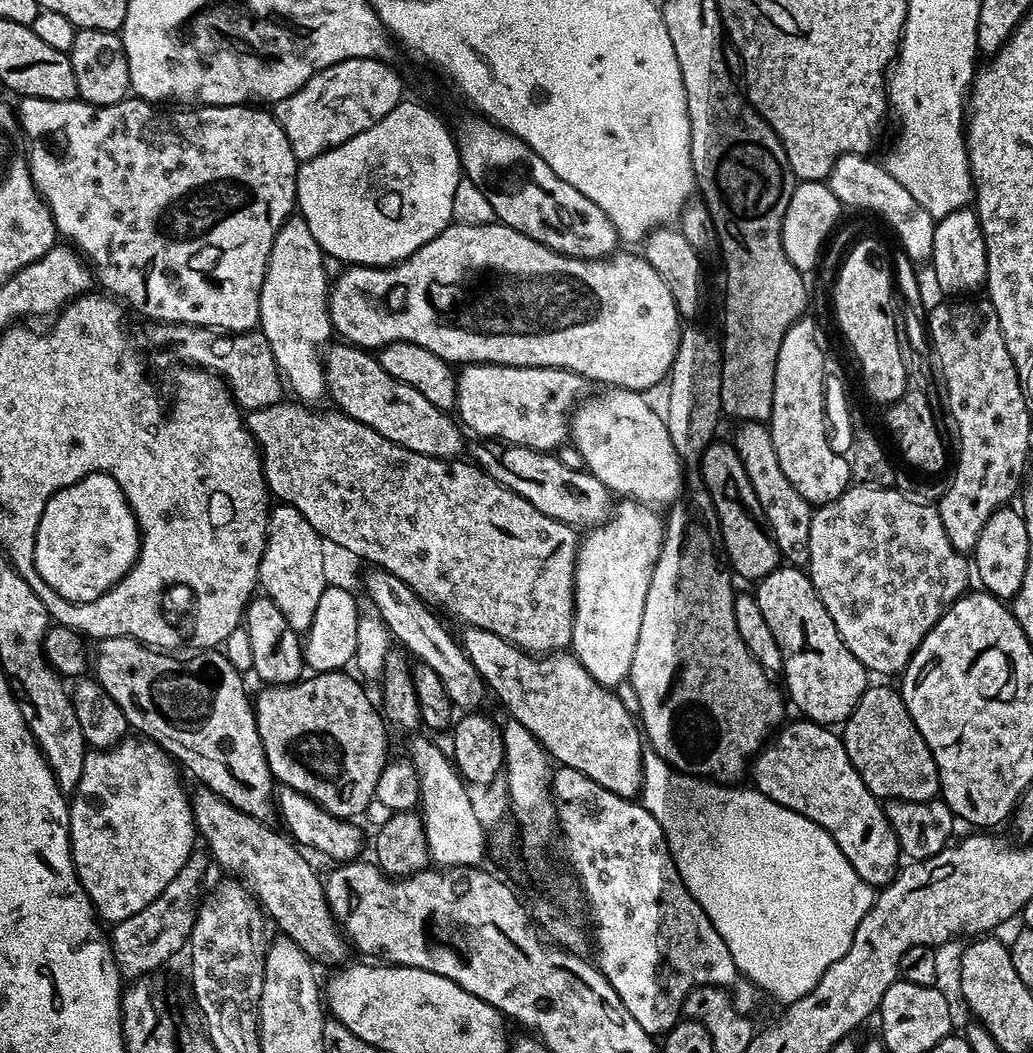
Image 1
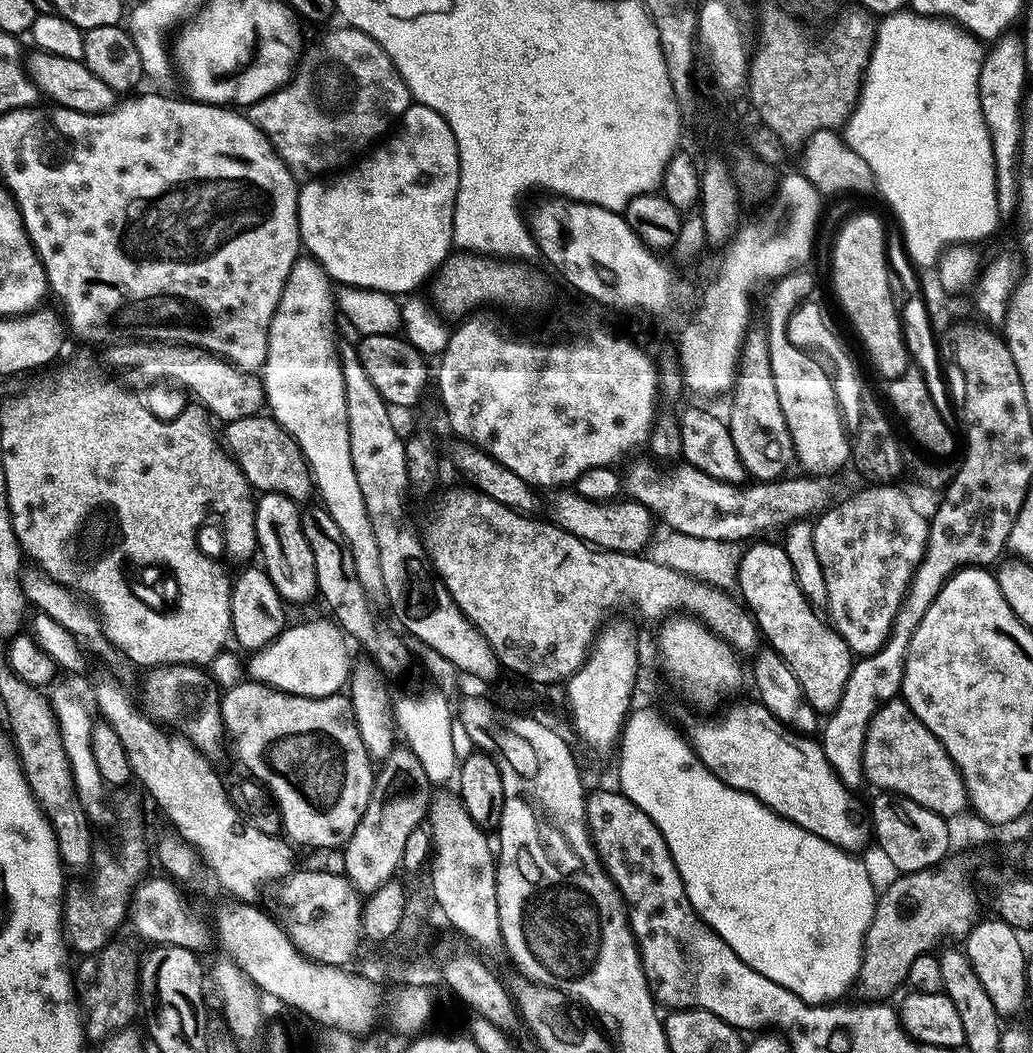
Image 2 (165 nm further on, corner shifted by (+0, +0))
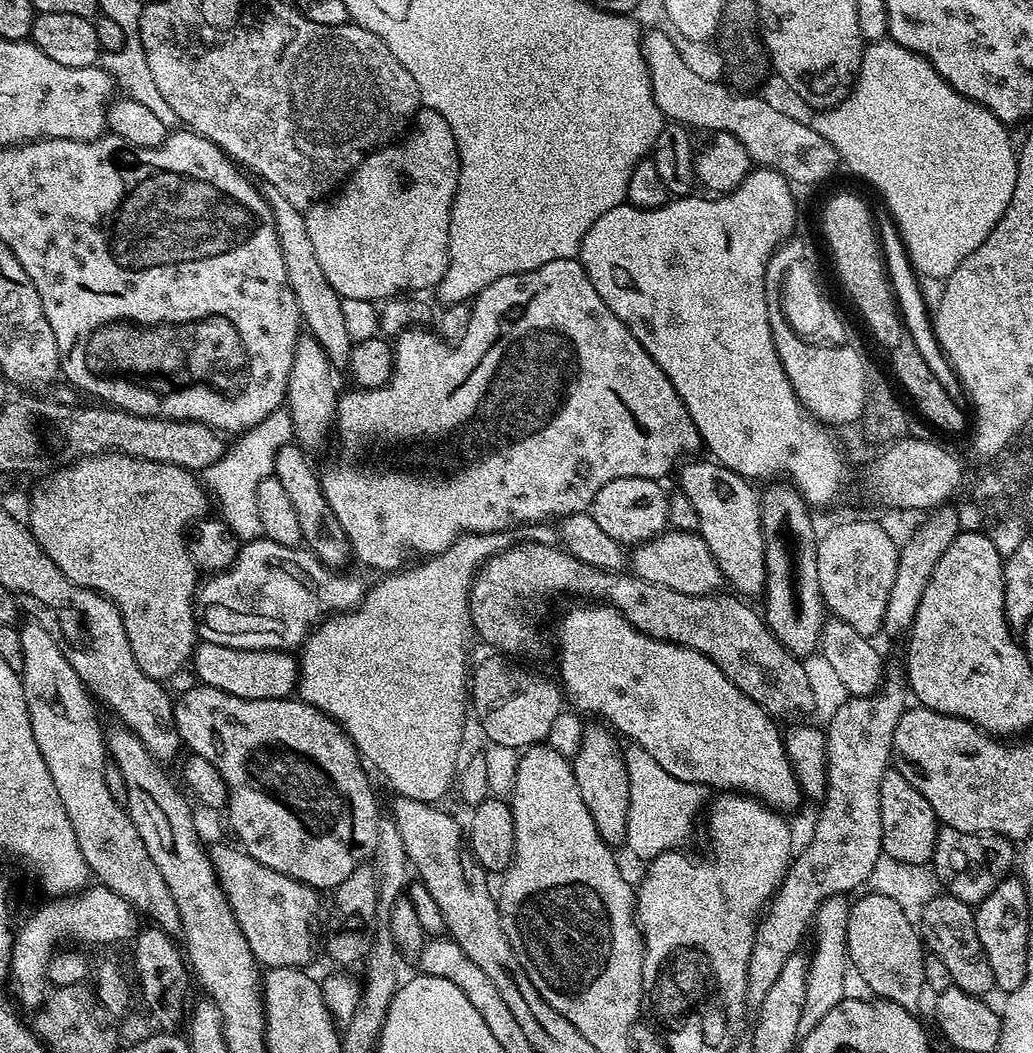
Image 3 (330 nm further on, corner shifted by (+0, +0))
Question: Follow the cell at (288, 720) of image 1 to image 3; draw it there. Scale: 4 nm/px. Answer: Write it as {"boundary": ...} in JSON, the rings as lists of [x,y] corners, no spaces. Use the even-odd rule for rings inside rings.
{"boundary":[[[195,686],[178,696],[174,704],[176,710],[176,729],[180,734],[183,747],[189,753],[206,758],[218,770],[218,774],[226,782],[228,787],[228,807],[226,817],[232,832],[237,836],[239,847],[248,855],[253,856],[262,866],[270,866],[270,870],[278,870],[290,878],[294,878],[303,884],[309,884],[317,890],[334,890],[342,882],[354,874],[354,870],[365,867],[375,857],[378,846],[378,822],[382,815],[382,809],[376,805],[376,796],[372,793],[372,784],[364,773],[365,761],[360,751],[352,745],[352,740],[345,734],[339,722],[330,718],[322,710],[310,706],[299,698],[285,698],[282,700],[247,700],[238,698],[234,694],[226,694],[217,688]]]}

